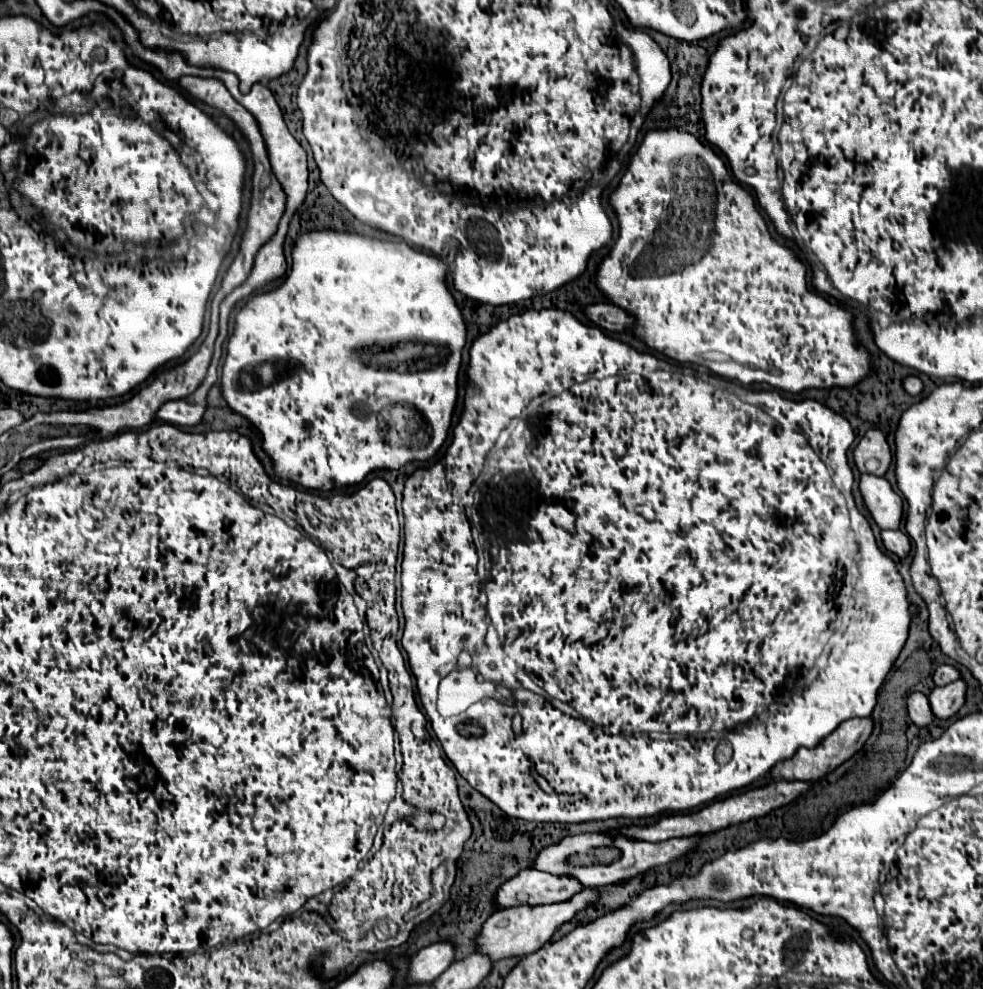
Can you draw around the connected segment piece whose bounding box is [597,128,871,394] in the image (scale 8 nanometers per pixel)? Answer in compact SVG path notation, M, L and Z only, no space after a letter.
M675 128L647 132L641 150L631 158L631 164L629 164L627 172L623 174L617 190L611 194L611 204L617 212L621 230L619 230L619 238L617 238L615 246L611 248L609 256L601 262L601 266L597 270L597 286L601 288L601 292L605 292L605 296L613 304L625 308L627 312L631 312L637 318L637 326L633 328L633 332L641 340L645 340L645 344L651 346L653 350L663 352L667 359L678 363L693 362L693 364L707 366L713 374L717 374L721 378L737 380L745 386L767 382L773 388L787 390L793 394L797 394L805 388L853 386L869 372L871 360L869 360L867 350L857 346L857 340L855 340L855 334L851 328L851 314L845 312L843 308L839 308L837 304L831 304L821 294L807 288L807 278L805 278L807 270L805 270L803 262L799 262L795 258L795 254L785 244L771 238L763 216L757 212L757 208L753 204L751 194L747 190L743 190L733 180L733 176L727 172L723 160L709 146L699 142L693 134L679 132Z

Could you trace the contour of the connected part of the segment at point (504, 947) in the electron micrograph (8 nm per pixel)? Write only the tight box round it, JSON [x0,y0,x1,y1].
[477,888,601,962]

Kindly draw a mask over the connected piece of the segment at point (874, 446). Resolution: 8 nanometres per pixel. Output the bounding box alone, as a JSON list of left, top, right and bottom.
[853,428,893,476]

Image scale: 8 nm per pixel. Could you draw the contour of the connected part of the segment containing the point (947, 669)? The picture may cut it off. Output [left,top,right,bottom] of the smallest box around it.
[933,664,961,686]

